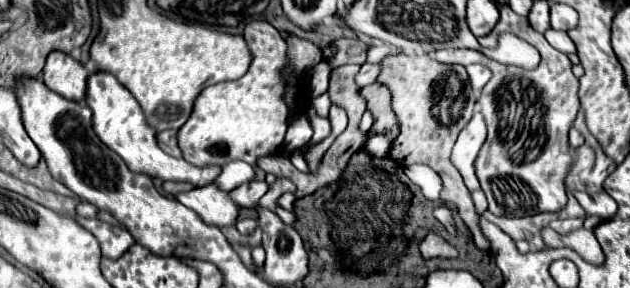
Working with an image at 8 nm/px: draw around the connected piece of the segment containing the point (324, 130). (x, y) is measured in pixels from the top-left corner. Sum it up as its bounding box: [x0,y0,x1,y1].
[307,103,331,145]

